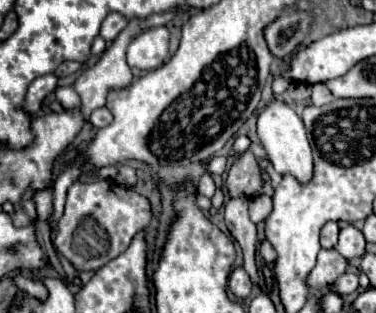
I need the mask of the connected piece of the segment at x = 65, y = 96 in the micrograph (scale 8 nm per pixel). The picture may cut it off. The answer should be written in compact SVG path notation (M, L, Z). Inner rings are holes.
M57 88L57 100L63 106L63 110L75 110L81 106L79 96L71 88Z

